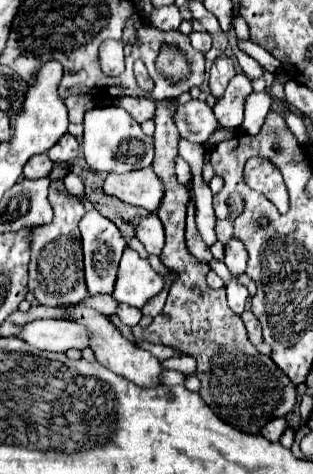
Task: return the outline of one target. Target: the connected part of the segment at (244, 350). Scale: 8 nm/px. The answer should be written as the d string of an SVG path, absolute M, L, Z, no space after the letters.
M156 102L156 132L154 132L154 172L164 180L164 202L160 204L158 216L166 230L166 246L160 254L164 266L174 268L180 278L172 284L168 292L166 306L148 328L136 326L132 332L136 340L146 340L154 344L164 344L176 348L180 354L192 356L198 362L198 378L202 382L200 396L204 402L230 426L242 432L260 434L260 428L270 420L286 416L296 404L296 388L290 384L288 376L268 358L258 354L246 336L246 328L238 314L234 314L226 304L226 294L212 290L206 284L208 264L198 262L186 248L184 228L186 228L186 206L190 202L192 190L176 180L176 158L180 134L172 120L176 112L174 102Z

